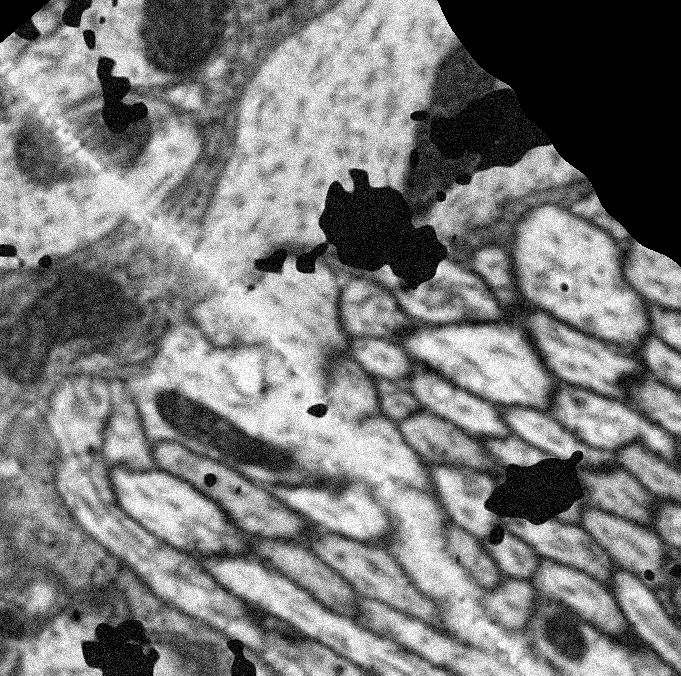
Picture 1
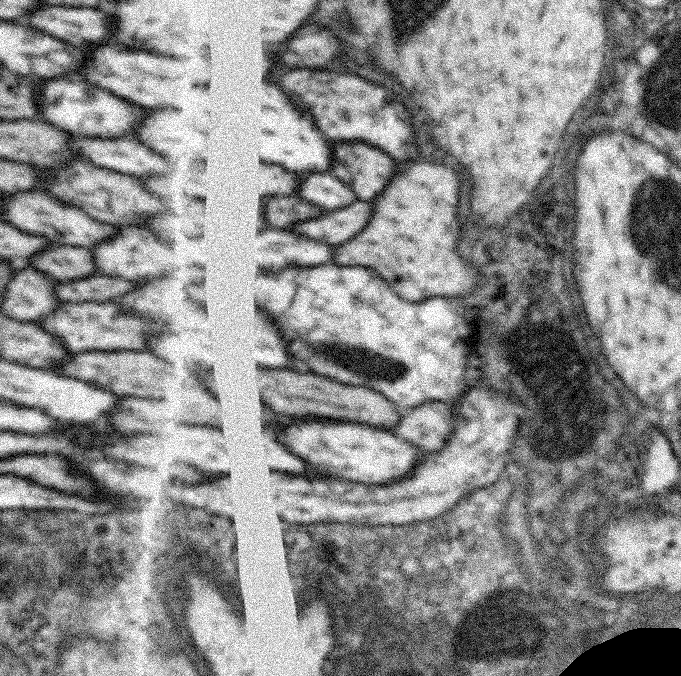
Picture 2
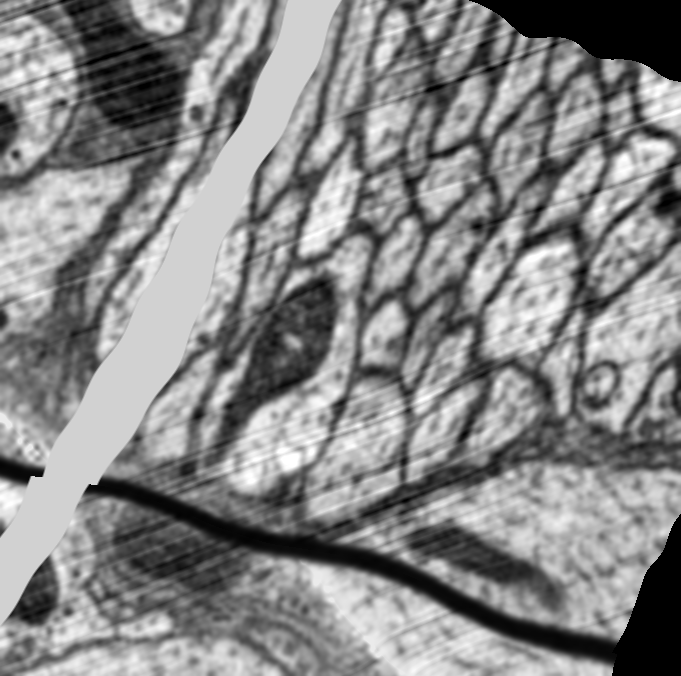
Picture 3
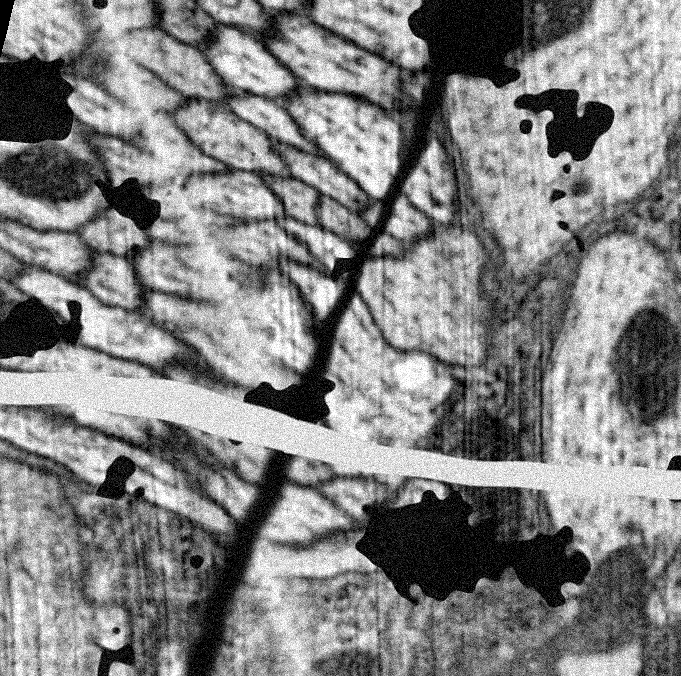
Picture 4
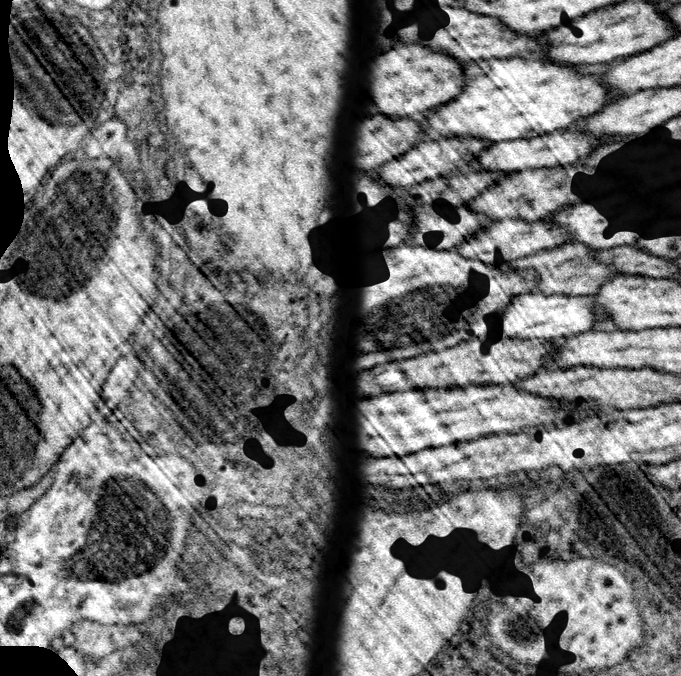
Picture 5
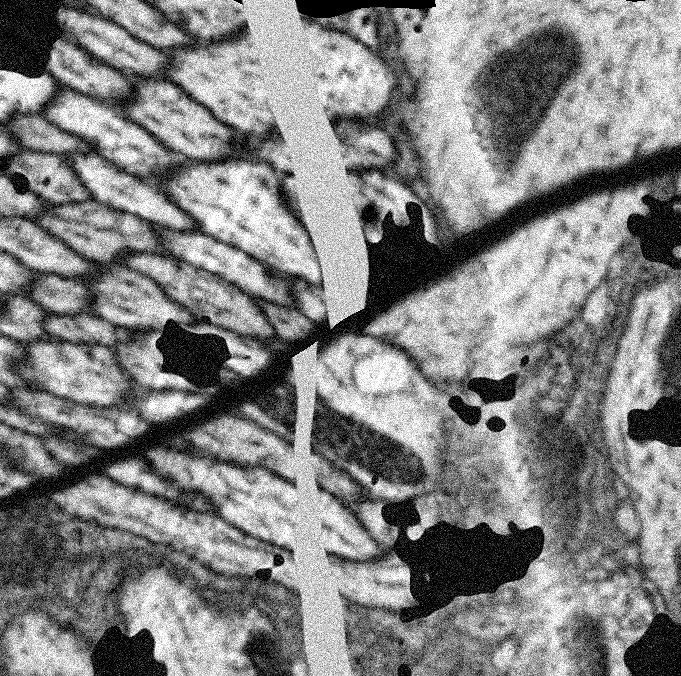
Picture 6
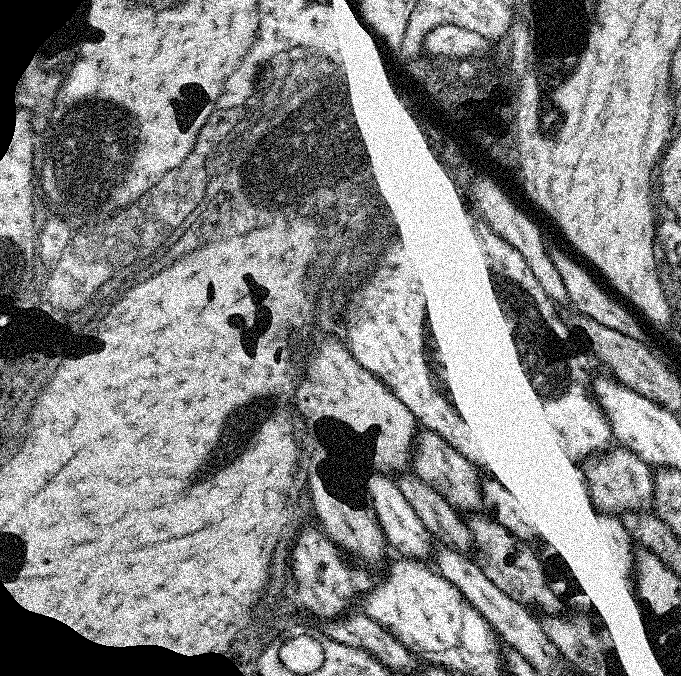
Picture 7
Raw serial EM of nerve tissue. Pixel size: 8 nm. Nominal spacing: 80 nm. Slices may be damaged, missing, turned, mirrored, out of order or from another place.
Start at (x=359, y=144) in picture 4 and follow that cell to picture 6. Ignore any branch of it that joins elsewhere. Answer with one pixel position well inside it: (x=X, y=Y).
(x=241, y=204)

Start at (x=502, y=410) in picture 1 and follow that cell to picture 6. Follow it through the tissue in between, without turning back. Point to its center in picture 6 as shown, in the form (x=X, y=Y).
(x=110, y=186)

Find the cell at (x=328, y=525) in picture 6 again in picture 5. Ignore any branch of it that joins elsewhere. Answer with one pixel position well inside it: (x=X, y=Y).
(x=394, y=424)

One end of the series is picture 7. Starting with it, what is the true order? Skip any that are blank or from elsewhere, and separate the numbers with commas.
7, 3, 5, 6, 1, 2, 4

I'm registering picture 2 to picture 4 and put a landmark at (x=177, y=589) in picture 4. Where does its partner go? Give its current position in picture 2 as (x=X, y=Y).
(x=200, y=565)

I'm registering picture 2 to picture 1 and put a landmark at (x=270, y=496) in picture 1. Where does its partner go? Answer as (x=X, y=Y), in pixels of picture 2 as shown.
(x=268, y=363)

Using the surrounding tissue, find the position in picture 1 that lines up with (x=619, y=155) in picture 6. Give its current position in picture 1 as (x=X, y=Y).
(x=361, y=87)

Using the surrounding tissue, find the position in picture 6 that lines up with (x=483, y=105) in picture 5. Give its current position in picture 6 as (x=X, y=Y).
(x=247, y=209)

